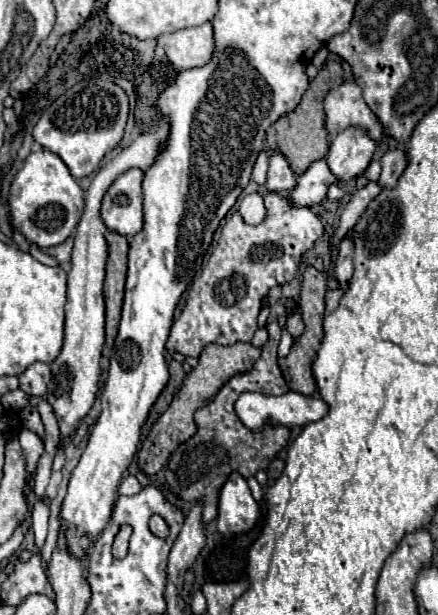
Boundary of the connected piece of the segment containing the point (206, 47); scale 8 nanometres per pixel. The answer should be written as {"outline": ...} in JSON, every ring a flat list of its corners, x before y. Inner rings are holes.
{"outline":[[206,22,202,26,162,34,158,38,158,44,162,44,168,60,176,70,198,68,210,62,210,56,214,52,214,30,212,24]]}

